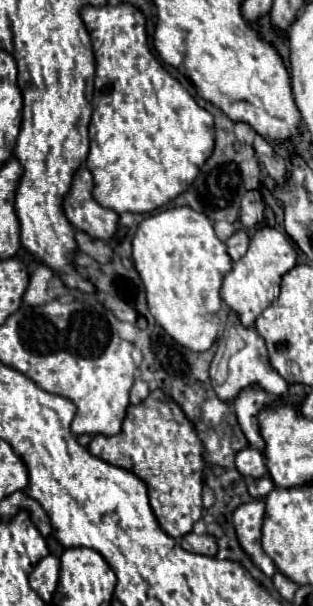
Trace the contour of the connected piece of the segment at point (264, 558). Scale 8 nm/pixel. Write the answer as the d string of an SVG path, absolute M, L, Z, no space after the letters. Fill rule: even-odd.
M251 500L233 512L233 524L243 550L253 558L253 562L271 578L275 572L273 560L263 552L261 528L265 518L265 500Z

